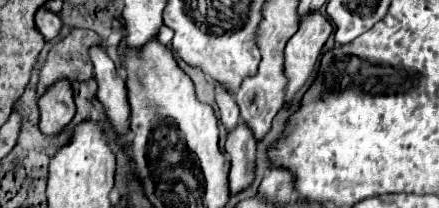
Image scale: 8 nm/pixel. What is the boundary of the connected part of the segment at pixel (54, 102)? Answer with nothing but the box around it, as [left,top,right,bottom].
[37,80,75,134]

